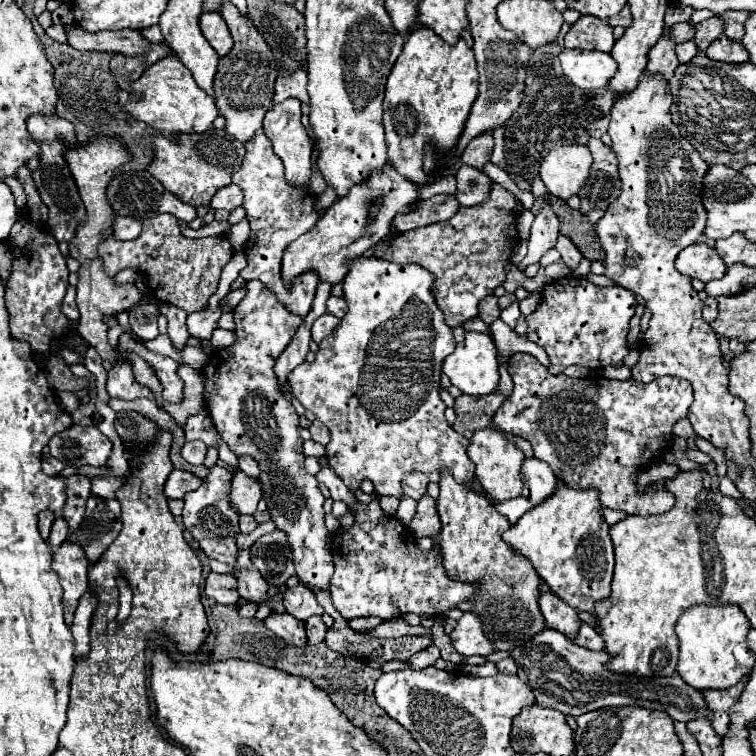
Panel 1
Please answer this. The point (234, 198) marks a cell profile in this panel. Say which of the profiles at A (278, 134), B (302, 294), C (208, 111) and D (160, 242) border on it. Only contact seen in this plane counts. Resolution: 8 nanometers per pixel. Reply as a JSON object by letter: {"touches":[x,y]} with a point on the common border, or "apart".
{"A":"apart","B":{"touches":[240,189]},"C":"apart","D":"apart"}

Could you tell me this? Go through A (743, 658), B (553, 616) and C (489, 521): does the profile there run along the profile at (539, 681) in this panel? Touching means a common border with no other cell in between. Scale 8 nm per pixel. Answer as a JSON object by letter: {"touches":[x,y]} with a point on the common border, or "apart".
{"A":{"touches":[686,682]},"B":{"touches":[559,632]},"C":{"touches":[528,640]}}

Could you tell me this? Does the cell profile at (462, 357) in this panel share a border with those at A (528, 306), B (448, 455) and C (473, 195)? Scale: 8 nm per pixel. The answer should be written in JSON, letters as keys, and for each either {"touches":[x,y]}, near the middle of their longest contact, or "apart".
{"A":"apart","B":{"touches":[445,357]},"C":"apart"}

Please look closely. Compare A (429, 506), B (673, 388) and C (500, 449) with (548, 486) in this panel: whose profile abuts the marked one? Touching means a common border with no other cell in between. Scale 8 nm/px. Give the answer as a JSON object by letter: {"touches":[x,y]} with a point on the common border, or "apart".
{"A":"apart","B":{"touches":[549,466]},"C":{"touches":[521,476]}}

